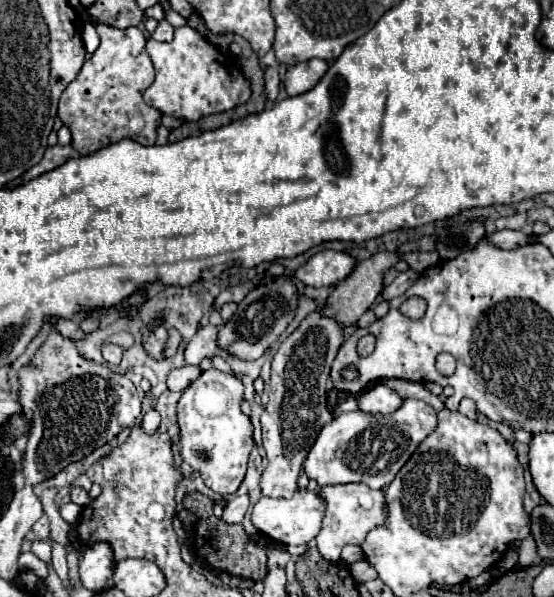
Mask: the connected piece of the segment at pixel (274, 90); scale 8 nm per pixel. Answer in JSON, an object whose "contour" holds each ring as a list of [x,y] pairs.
{"contour":[[[266,68],[266,96],[268,96],[270,102],[276,100],[276,96],[278,96],[278,86],[280,86],[278,70],[276,70],[276,68]]]}

